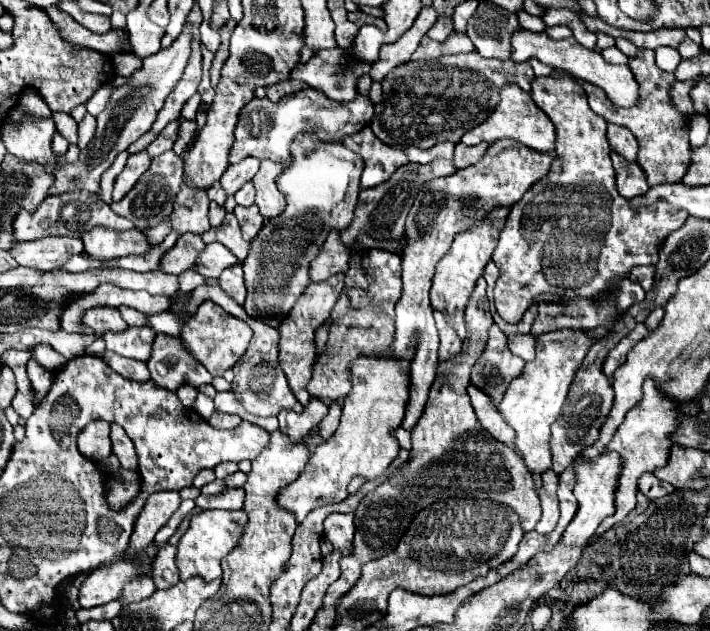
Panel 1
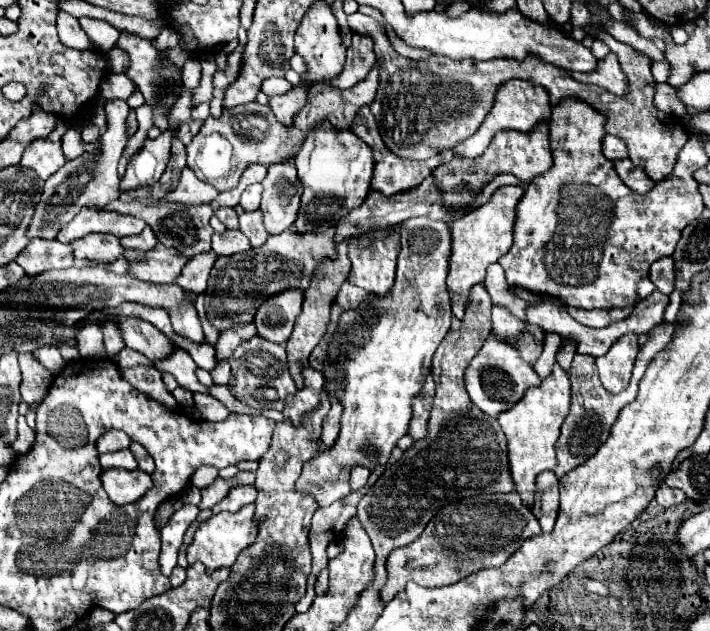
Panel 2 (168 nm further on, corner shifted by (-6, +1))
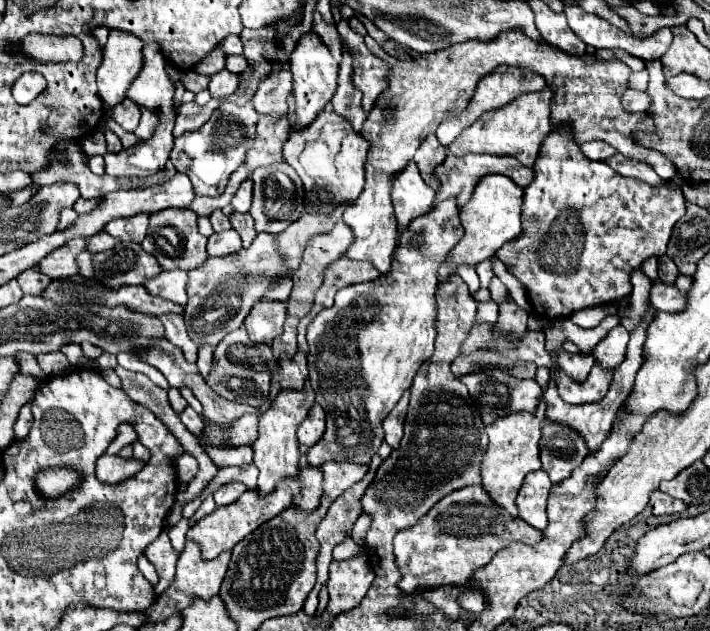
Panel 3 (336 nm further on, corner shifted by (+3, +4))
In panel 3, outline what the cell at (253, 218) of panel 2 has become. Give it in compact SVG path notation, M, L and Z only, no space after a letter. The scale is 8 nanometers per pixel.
M233 212L229 216L229 220L231 220L231 226L239 232L241 240L243 240L243 248L247 248L255 240L255 236L257 236L251 216L249 214L241 214L241 212Z

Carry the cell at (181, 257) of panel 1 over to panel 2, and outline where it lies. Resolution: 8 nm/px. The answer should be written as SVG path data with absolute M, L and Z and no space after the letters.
M158 243L152 251L146 253L144 261L130 263L128 273L144 283L154 283L154 285L164 285L172 283L176 275L180 275L184 263L184 255L176 255L176 251L168 251L162 243Z

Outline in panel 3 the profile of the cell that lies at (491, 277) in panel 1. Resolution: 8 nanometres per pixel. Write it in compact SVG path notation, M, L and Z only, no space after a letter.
M483 260L483 264L477 264L477 274L479 274L479 280L481 280L481 288L487 288L491 278L495 276L493 274L493 264L489 260Z

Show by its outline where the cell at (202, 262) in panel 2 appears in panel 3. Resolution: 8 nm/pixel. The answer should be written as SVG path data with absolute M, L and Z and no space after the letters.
M175 270L175 272L161 272L159 276L147 280L143 284L151 294L167 298L171 302L177 304L187 304L187 272L183 270Z

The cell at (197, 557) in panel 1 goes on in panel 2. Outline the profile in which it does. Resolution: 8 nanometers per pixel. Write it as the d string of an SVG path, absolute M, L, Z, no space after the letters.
M254 505L242 507L238 513L212 515L194 533L194 541L186 549L188 551L188 563L202 561L206 565L208 573L212 573L212 571L216 571L220 567L232 567L232 563L236 561L238 553L256 541L256 533L258 533L258 525L260 523L262 521L254 517Z

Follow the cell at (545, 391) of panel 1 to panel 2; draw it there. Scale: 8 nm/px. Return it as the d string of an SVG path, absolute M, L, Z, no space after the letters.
M554 365L554 371L548 379L544 379L538 387L532 387L528 395L516 407L508 409L498 417L498 423L508 439L508 469L514 481L516 493L522 499L524 507L532 507L532 491L536 487L538 473L556 467L554 443L560 435L560 425L570 411L570 379L568 373Z

